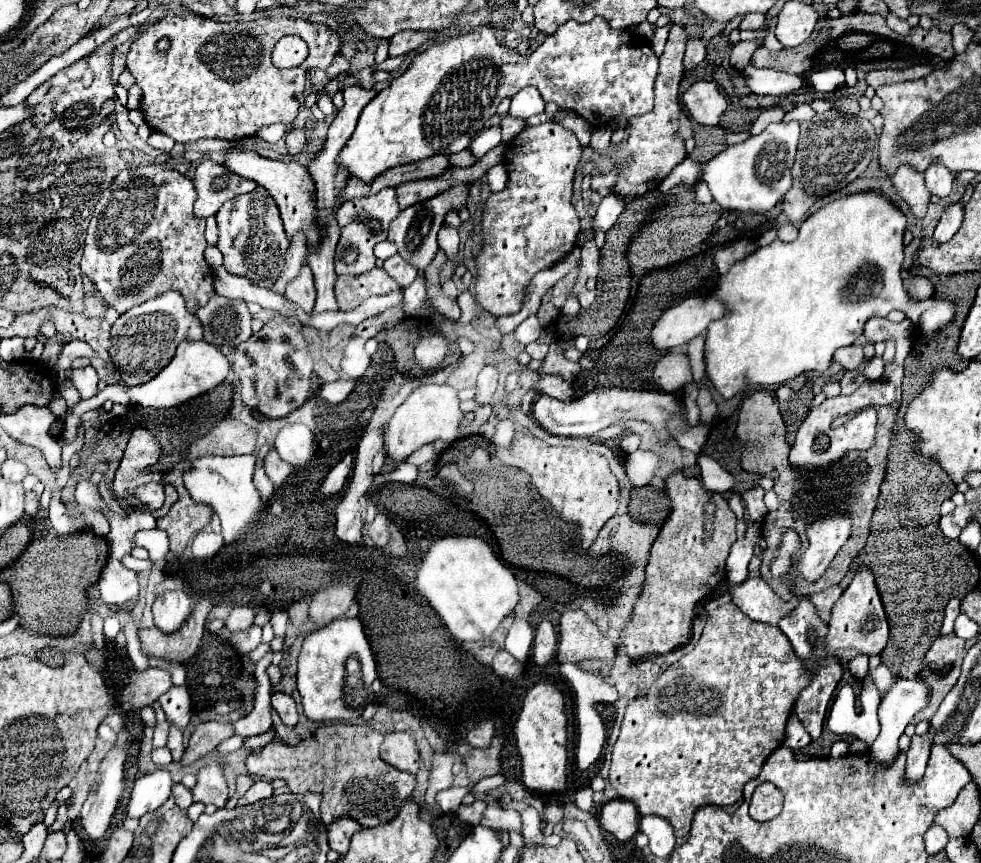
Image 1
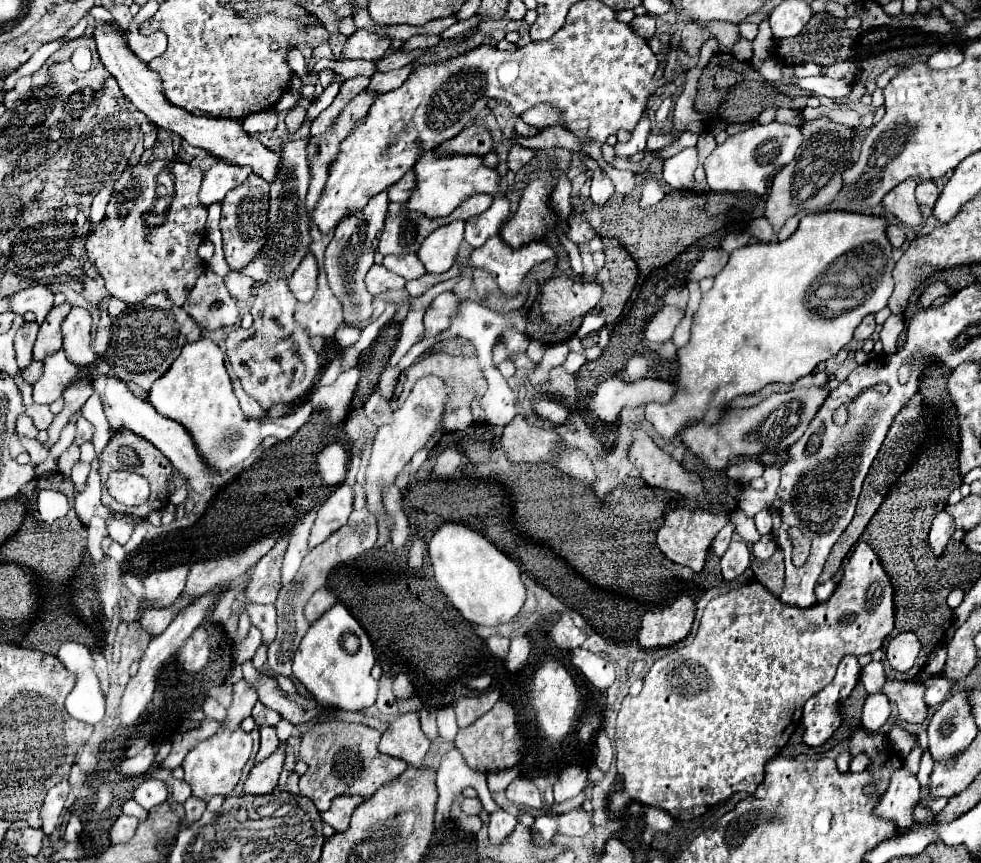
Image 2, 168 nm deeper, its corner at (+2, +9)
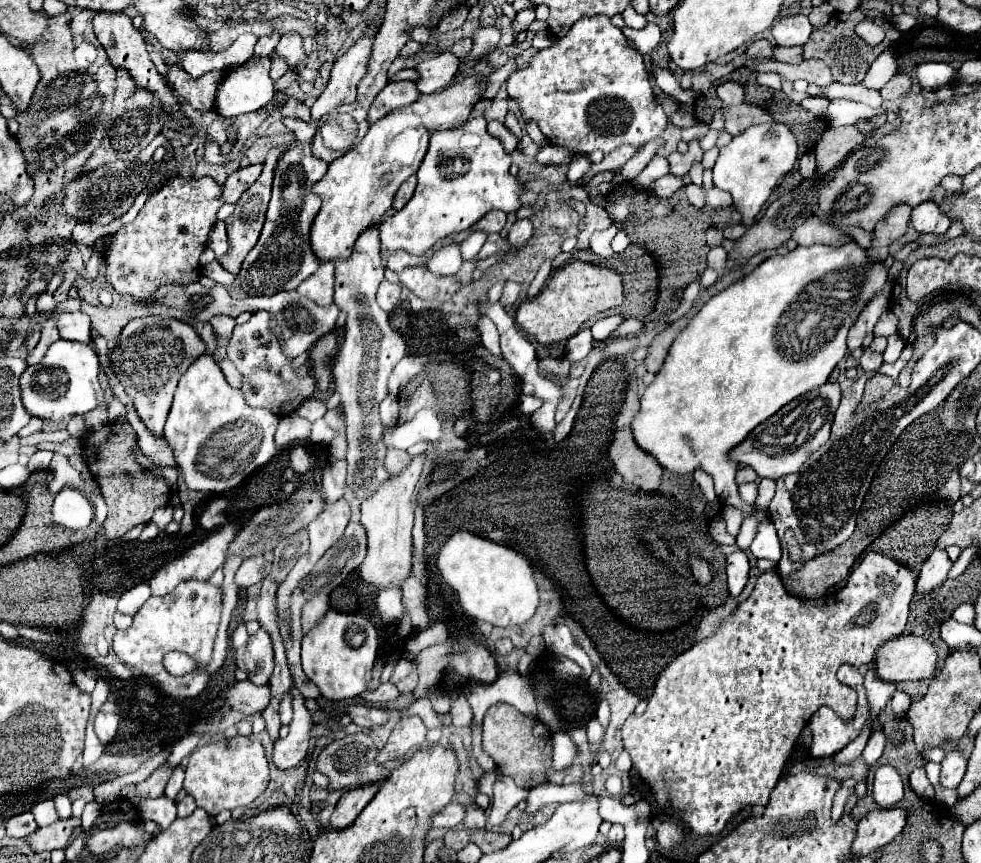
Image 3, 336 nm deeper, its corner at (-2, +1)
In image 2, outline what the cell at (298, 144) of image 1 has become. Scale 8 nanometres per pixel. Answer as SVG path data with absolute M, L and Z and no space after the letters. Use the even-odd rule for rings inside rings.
M295 107L293 111L289 111L289 115L287 115L287 119L285 119L285 123L287 123L287 131L293 135L293 133L301 127L303 121L305 121L305 115L303 115L303 113L299 115L299 107Z

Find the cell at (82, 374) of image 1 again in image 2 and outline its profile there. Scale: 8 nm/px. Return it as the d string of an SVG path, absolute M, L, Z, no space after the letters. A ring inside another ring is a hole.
M73 307L63 321L63 351L77 367L89 367L95 361L91 349L91 315L81 307Z

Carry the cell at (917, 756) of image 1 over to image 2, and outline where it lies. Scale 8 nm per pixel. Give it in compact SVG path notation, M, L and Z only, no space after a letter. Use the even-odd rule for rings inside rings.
M901 765L893 771L889 789L881 797L877 805L877 815L885 819L893 819L901 829L913 825L913 807L919 799L919 779L913 775L907 765Z

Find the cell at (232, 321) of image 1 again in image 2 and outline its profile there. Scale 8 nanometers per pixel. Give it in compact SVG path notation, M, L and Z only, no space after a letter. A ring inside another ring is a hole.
M211 269L197 279L193 291L189 293L183 309L209 331L223 327L235 327L241 321L237 301L227 293L223 279L217 277Z

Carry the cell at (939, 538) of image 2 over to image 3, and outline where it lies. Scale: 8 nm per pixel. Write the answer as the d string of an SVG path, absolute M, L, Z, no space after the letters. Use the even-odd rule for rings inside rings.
M933 549L933 553L927 557L927 561L921 567L921 575L917 579L917 593L923 597L937 589L945 579L951 569L951 561L943 549Z

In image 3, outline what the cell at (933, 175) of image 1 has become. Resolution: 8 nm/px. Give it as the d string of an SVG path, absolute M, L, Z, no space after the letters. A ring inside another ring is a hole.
M925 201L917 205L911 211L911 227L917 233L931 233L931 235L943 235L949 229L949 219L941 215L941 209L933 201Z

